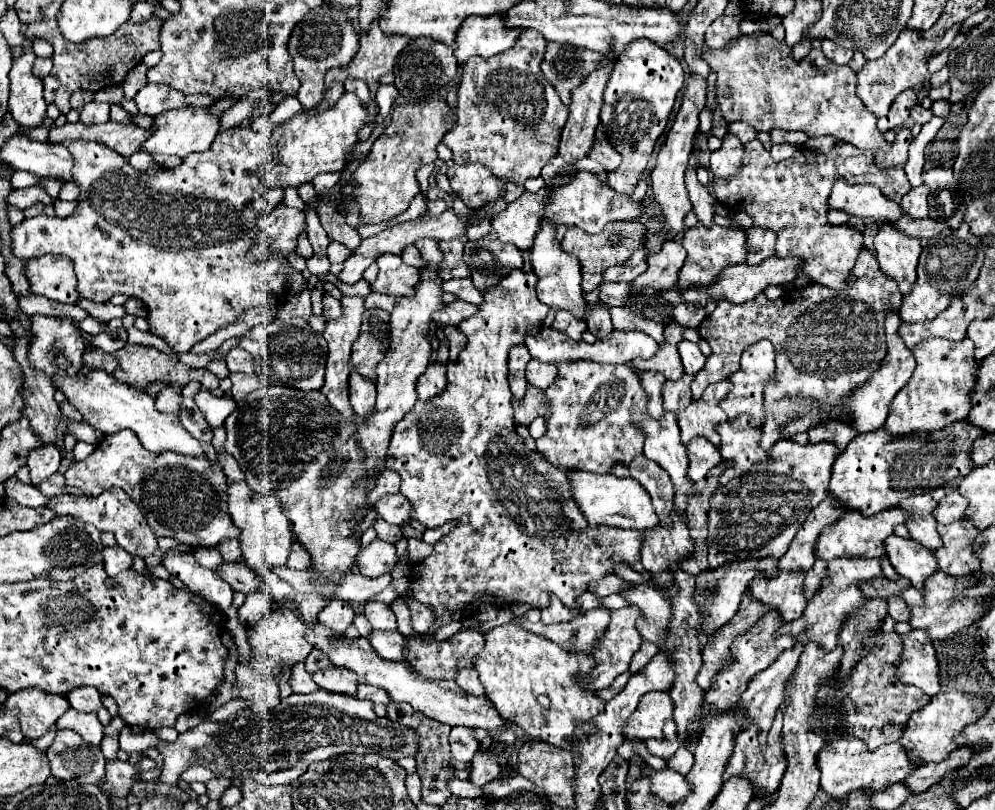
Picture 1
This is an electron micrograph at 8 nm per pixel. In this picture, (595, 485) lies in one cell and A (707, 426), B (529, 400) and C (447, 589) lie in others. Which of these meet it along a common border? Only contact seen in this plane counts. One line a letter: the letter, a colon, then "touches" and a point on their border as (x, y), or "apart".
A: apart
B: apart
C: touches (586, 517)

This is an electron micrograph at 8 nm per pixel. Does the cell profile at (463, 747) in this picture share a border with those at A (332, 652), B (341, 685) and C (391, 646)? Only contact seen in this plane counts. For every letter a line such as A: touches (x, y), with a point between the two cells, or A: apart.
A: touches (461, 725)
B: apart
C: apart

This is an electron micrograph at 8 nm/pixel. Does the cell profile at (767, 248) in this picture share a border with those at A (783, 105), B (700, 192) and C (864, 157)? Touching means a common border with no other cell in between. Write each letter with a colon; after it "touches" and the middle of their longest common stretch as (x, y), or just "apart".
A: apart
B: apart
C: touches (770, 230)

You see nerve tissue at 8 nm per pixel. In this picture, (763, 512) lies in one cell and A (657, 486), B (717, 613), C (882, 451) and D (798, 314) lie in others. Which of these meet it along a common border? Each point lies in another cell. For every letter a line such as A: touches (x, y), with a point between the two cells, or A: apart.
A: apart
B: touches (754, 557)
C: touches (831, 473)
D: touches (774, 444)

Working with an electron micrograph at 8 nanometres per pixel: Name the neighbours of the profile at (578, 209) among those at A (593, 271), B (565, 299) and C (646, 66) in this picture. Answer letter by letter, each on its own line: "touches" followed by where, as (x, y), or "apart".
A: touches (604, 227)
B: touches (539, 228)
C: touches (617, 190)

